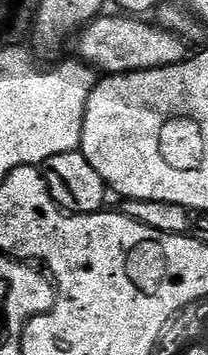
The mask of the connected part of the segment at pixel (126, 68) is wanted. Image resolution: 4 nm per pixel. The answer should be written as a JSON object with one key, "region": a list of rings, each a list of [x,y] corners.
{"region":[[[136,16],[108,17],[95,18],[78,35],[79,57],[105,75],[133,74],[136,70],[154,72],[163,66],[177,66],[178,63],[189,57],[190,50],[184,47],[185,39],[179,34],[171,34],[169,30],[165,30],[151,21],[149,21],[150,23],[144,22],[148,20],[141,20]]]}

